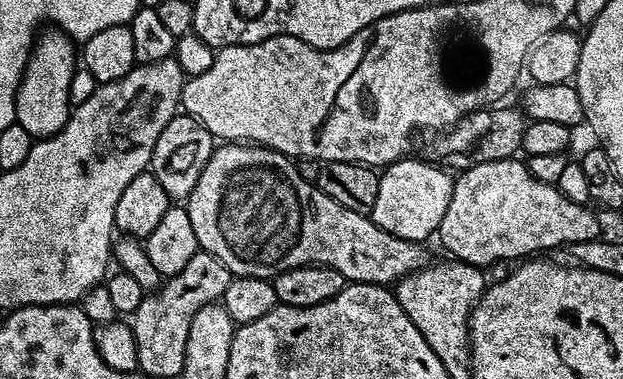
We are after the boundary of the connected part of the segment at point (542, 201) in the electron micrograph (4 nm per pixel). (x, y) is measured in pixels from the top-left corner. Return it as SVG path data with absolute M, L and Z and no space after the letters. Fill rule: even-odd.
M517 157L506 159L488 160L484 163L478 163L475 166L468 167L466 170L461 171L454 178L454 187L452 188L452 200L448 200L448 212L444 212L444 220L440 220L440 228L438 229L436 238L437 241L442 241L442 246L447 250L451 259L467 262L473 266L480 266L489 268L493 262L506 262L509 258L518 258L514 260L526 260L531 256L538 256L541 250L550 250L553 246L565 248L576 244L577 242L592 242L599 237L598 234L602 230L602 226L598 223L598 218L593 214L595 211L589 205L581 206L572 200L568 200L560 191L557 185L553 182L545 182L544 180L536 180L536 176L530 174L530 170L526 167L525 161L519 160Z

